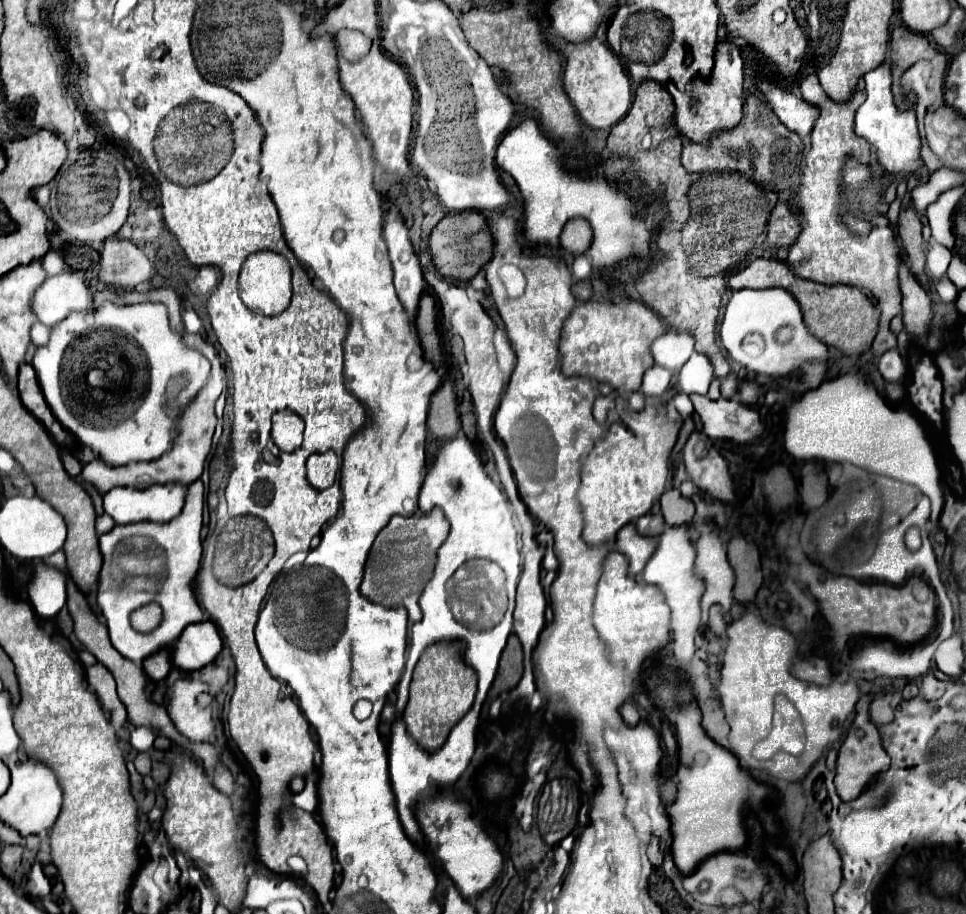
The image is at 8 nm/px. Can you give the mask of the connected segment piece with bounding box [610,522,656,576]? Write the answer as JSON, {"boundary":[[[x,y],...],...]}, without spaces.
{"boundary":[[[632,522],[626,528],[622,528],[622,532],[618,532],[618,536],[610,548],[616,548],[618,552],[626,554],[626,558],[630,562],[630,576],[636,576],[646,566],[646,560],[652,556],[656,544],[652,538],[638,534],[634,528],[634,522]]]}

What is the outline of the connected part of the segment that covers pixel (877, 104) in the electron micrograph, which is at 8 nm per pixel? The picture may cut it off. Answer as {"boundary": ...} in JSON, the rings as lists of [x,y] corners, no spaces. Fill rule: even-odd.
{"boundary":[[[886,60],[876,70],[868,72],[868,76],[864,76],[864,84],[866,84],[868,98],[856,112],[856,134],[864,136],[872,144],[872,150],[880,162],[880,168],[886,174],[892,174],[892,176],[914,174],[922,162],[916,116],[912,110],[898,108],[894,102],[890,62]]]}

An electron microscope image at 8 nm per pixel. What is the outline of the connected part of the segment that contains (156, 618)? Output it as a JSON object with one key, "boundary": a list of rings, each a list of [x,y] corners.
{"boundary":[[[148,604],[132,612],[132,628],[142,634],[154,632],[162,622],[162,610],[158,604]]]}

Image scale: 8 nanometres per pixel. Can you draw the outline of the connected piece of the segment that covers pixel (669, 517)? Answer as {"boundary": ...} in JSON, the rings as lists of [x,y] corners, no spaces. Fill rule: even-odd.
{"boundary":[[[678,490],[664,492],[660,498],[660,506],[662,506],[662,516],[668,526],[692,522],[694,506],[686,506],[686,498],[682,498]]]}

